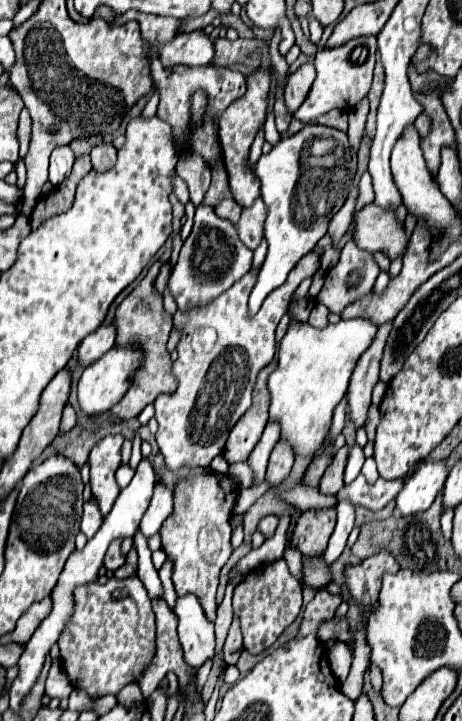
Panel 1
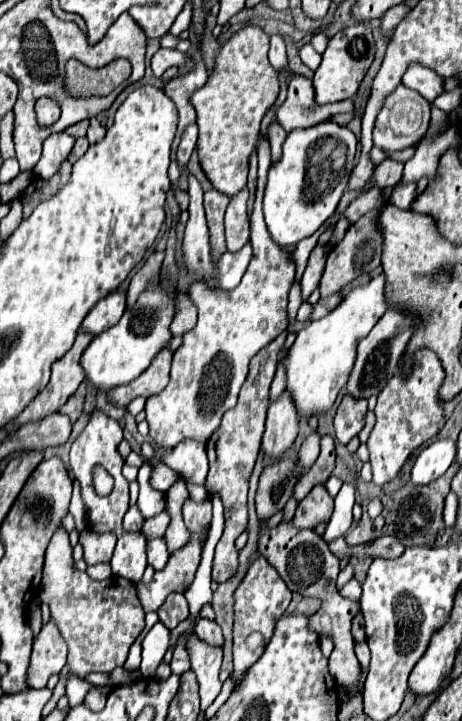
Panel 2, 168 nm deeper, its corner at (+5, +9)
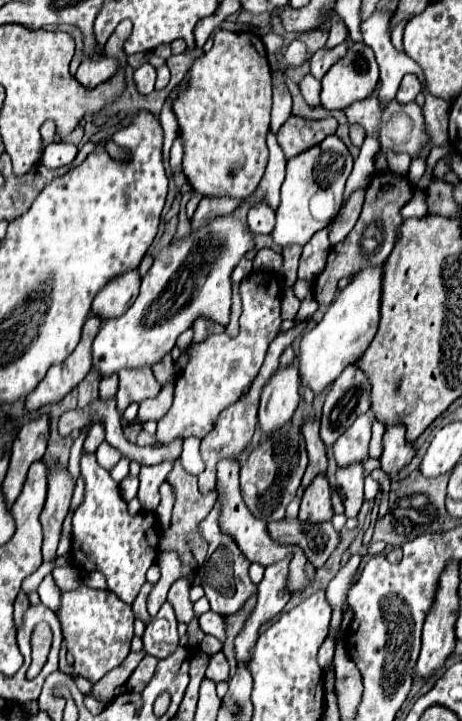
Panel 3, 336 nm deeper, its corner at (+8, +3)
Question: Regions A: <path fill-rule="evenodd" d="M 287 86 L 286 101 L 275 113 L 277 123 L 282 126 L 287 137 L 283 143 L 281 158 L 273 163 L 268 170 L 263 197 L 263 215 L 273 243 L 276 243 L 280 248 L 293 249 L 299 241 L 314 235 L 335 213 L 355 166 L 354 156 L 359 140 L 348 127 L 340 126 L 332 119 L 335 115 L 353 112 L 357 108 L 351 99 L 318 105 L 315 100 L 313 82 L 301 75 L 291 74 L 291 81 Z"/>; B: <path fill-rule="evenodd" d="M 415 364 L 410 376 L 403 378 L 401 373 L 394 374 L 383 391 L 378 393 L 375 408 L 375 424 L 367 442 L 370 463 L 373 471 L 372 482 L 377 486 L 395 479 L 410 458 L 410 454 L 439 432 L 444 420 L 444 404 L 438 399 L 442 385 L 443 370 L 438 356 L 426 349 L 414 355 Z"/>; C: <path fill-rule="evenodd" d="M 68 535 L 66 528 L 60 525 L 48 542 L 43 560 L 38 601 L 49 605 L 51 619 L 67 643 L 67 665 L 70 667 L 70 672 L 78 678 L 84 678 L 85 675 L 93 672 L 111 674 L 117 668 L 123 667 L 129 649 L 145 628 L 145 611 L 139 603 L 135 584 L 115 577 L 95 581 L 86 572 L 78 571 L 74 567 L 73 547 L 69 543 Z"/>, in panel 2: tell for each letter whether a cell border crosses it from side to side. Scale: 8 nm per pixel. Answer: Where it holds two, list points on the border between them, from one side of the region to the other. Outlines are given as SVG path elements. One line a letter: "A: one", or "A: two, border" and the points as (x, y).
A: two, border (332, 119), (310, 126), (307, 129), (295, 129), (287, 134)
B: one
C: one

